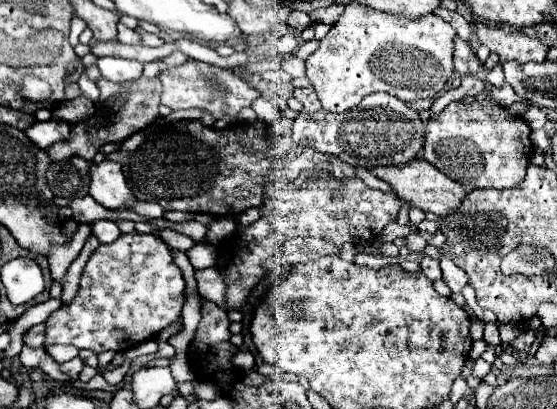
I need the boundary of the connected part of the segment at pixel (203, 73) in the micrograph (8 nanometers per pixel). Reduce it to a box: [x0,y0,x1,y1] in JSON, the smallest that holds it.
[162,60,258,118]

